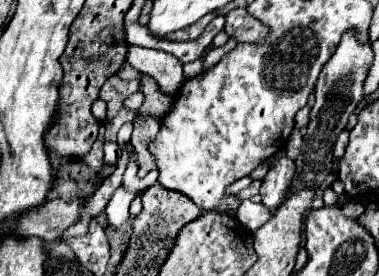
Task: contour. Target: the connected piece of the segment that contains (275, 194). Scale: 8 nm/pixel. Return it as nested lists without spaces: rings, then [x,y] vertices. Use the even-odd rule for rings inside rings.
[[[278,152],[274,160],[276,164],[270,166],[268,174],[262,180],[262,188],[260,188],[262,204],[268,210],[276,210],[284,202],[284,196],[290,186],[290,178],[294,176],[294,162],[284,152]]]

